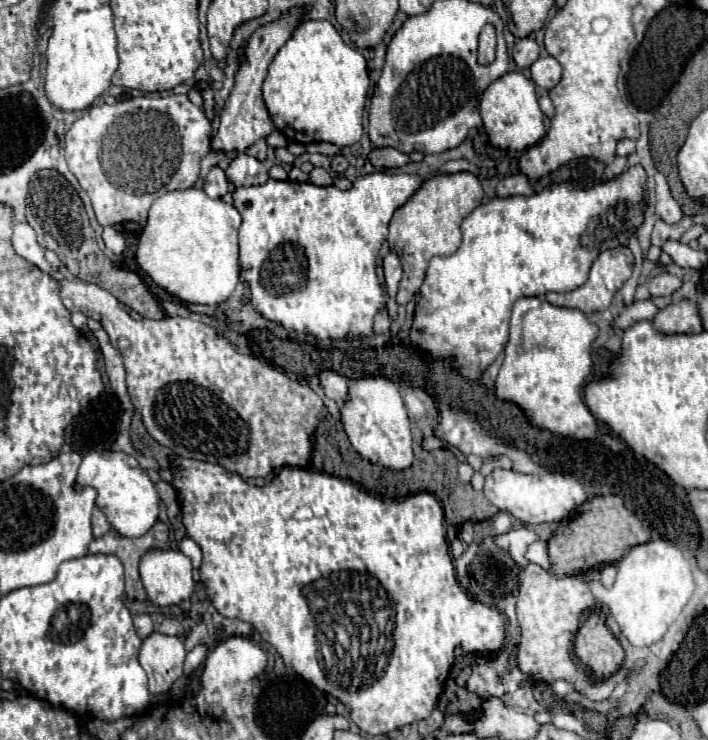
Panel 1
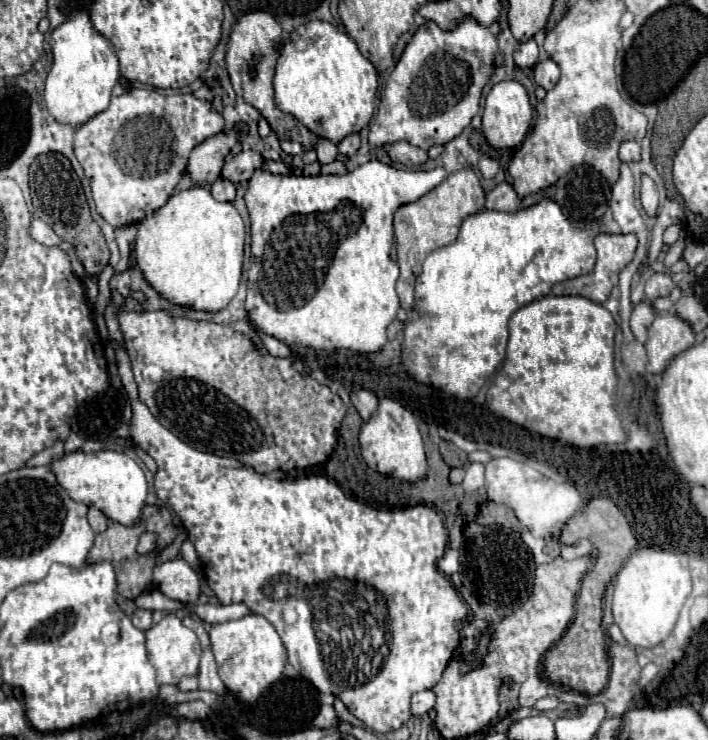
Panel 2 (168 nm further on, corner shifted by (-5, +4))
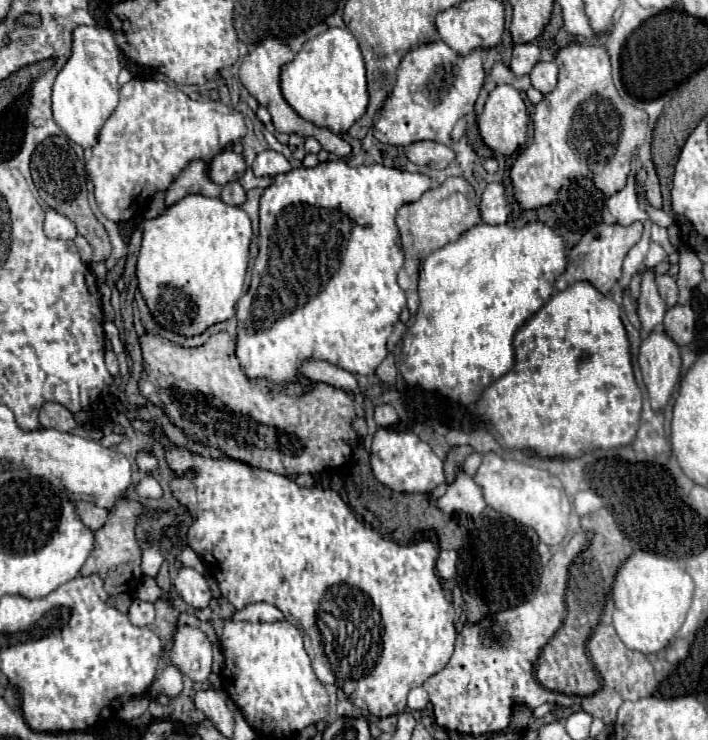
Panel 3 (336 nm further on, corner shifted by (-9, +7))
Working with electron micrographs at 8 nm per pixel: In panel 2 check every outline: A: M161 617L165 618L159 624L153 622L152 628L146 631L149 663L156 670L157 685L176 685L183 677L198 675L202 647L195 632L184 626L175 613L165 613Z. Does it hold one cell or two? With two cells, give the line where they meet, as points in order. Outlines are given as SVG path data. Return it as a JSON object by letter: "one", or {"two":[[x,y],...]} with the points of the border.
{"A":"one"}

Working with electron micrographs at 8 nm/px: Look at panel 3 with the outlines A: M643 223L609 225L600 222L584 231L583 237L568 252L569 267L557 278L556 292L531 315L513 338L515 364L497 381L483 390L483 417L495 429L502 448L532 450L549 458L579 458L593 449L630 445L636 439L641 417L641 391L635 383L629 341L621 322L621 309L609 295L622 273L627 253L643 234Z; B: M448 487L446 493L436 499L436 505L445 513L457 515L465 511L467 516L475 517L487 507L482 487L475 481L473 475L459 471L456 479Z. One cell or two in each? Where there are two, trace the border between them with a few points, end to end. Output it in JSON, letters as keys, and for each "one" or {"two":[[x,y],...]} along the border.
{"A":{"two":[[556,291],[562,290],[578,280],[586,280],[604,295]]},"B":"one"}

